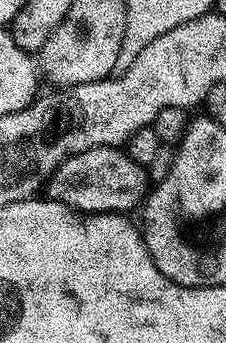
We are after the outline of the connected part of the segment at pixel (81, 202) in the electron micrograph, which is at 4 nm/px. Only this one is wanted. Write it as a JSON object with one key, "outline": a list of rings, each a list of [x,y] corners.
{"outline":[[[114,145],[72,153],[52,171],[45,184],[45,193],[50,200],[68,205],[79,213],[126,214],[131,211],[127,209],[135,204],[136,208],[144,200],[148,189],[148,170]]]}

